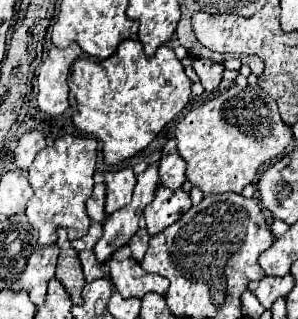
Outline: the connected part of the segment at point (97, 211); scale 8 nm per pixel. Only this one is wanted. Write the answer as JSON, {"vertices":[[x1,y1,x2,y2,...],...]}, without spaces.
{"vertices":[[97,180,91,198,87,200,87,214,93,222,101,222,105,218,105,182]]}

